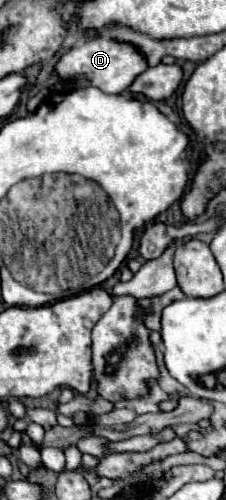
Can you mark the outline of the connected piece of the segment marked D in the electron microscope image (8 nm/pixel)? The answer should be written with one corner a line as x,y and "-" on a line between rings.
102,36
86,40
82,48
70,48
56,64
56,72
60,74
60,78
72,82
72,88
96,86
106,94
122,94
146,68
146,58
142,58
142,54
134,50
134,46
126,46
126,42
114,42
112,38

